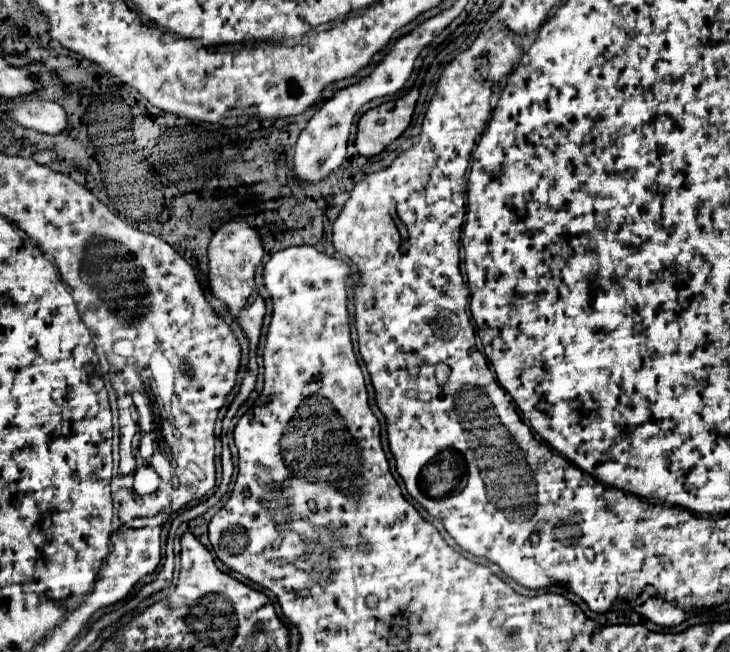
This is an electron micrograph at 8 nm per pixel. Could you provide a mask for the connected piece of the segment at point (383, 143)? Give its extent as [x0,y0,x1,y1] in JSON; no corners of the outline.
[356,87,420,158]

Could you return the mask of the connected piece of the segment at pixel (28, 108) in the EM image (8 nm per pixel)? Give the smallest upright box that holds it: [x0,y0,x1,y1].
[8,98,66,134]

